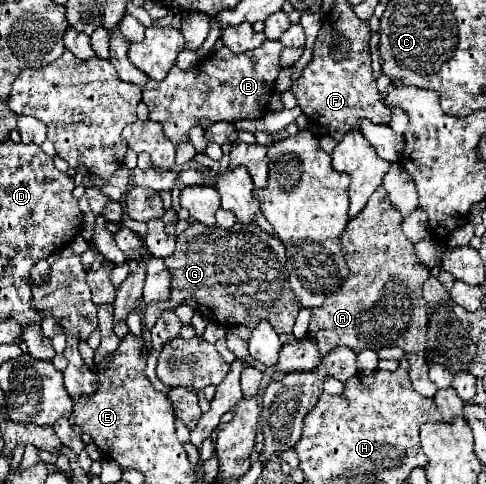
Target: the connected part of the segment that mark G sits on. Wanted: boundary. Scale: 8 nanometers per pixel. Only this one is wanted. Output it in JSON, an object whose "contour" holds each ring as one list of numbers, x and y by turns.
{"contour":[[191,221,177,237,175,253,165,259,165,265,173,275,171,301,145,305,143,323,147,329,153,329,157,317,165,309,189,305,209,321,217,321,225,327,245,325,255,329,259,321,269,321,277,333,291,333,301,305,289,285,285,247,259,225,243,227,241,223,235,223,231,231,227,231]]}

